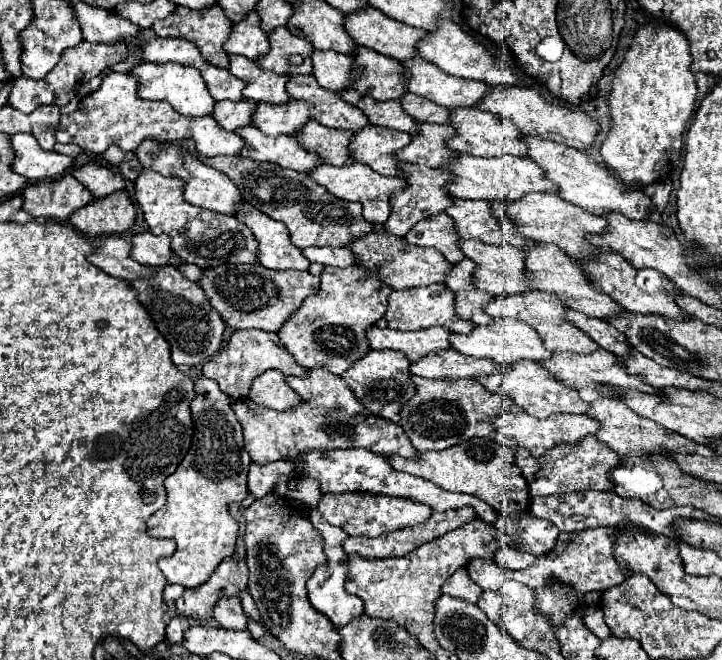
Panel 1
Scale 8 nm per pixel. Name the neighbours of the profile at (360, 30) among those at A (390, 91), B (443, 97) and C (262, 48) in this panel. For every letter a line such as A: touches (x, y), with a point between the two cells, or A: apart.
A: touches (381, 53)
B: touches (410, 59)
C: apart

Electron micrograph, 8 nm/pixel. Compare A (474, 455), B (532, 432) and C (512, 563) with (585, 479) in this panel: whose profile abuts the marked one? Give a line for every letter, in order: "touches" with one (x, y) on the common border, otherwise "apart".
A: touches (528, 490)
B: touches (567, 444)
C: apart

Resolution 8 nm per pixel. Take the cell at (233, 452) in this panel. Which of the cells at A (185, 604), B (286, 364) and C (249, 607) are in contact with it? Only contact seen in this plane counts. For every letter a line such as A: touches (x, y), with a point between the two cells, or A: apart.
A: touches (211, 573)
B: touches (217, 385)
C: apart

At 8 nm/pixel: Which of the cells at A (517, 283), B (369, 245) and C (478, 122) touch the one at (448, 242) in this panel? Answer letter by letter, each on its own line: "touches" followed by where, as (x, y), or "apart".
A: touches (461, 250)
B: touches (431, 247)
C: apart

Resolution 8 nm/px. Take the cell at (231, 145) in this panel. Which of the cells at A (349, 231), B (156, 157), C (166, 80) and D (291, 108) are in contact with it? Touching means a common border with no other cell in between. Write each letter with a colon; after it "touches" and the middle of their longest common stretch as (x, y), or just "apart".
A: touches (218, 155)
B: touches (151, 139)
C: touches (163, 100)
D: apart

